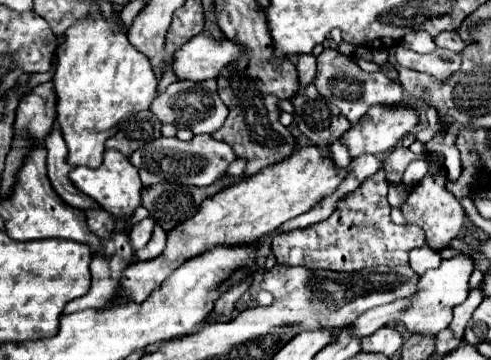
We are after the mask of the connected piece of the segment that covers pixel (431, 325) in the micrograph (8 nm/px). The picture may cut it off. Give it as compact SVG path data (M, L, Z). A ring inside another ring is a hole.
M457 255L449 261L443 261L437 269L429 269L425 275L419 277L417 293L409 298L398 299L392 303L369 309L365 315L359 315L349 327L353 335L367 337L385 325L403 323L413 333L439 333L449 327L453 319L453 307L463 303L469 295L469 277L475 269L473 255Z

